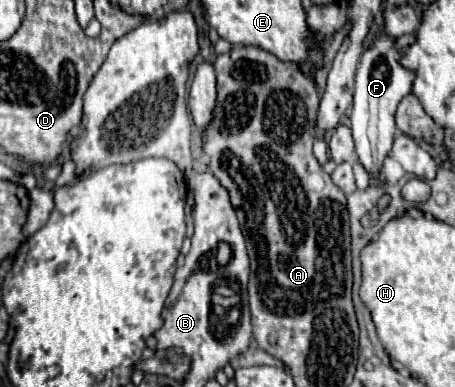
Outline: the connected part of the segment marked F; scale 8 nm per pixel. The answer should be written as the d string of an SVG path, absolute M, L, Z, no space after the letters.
M384 33L378 39L374 39L374 45L366 49L360 57L360 65L356 71L356 91L354 91L350 127L352 127L358 159L366 167L366 171L374 177L378 177L382 169L382 161L392 149L392 141L396 135L394 113L400 99L404 99L404 95L410 93L412 79L414 75L400 65L400 51L394 49L392 39L386 37Z

